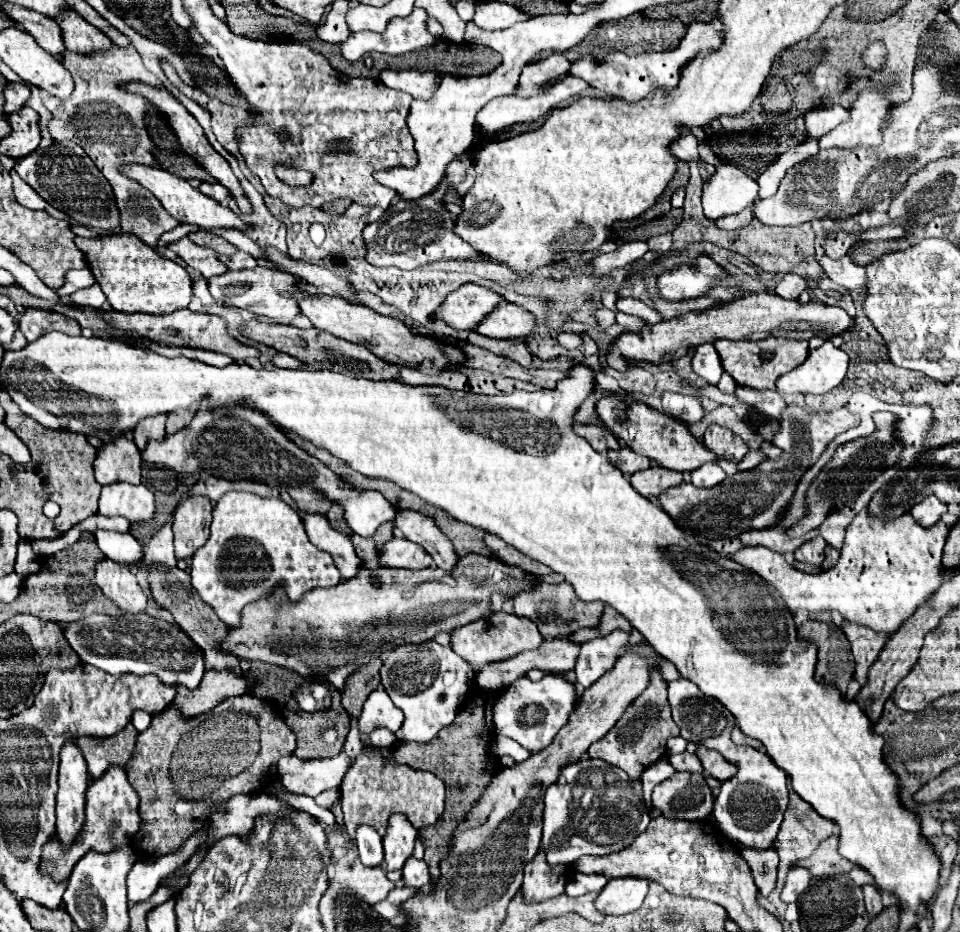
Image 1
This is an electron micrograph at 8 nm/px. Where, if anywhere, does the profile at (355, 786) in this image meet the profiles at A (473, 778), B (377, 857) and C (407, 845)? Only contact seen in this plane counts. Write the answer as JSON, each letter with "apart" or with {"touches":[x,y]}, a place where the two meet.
{"A":{"touches":[431,773]},"B":{"touches":[371,827]},"C":{"touches":[405,817]}}

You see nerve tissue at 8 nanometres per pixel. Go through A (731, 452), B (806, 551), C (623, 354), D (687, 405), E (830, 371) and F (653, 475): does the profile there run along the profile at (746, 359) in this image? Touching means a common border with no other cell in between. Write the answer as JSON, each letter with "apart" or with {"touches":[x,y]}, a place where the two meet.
{"A":"apart","B":"apart","C":{"touches":[760,339]},"D":"apart","E":{"touches":[790,371]},"F":"apart"}

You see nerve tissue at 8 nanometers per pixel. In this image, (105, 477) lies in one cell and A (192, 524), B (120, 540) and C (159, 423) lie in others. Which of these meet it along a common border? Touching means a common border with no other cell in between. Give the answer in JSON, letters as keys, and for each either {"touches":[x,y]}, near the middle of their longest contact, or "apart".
{"A":"apart","B":"apart","C":{"touches":[136,446]}}

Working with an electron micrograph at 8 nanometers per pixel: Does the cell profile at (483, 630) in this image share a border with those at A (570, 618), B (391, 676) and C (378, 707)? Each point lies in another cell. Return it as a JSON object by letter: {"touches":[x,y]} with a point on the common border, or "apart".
{"A":{"touches":[531,621]},"B":{"touches":[462,656]},"C":"apart"}

